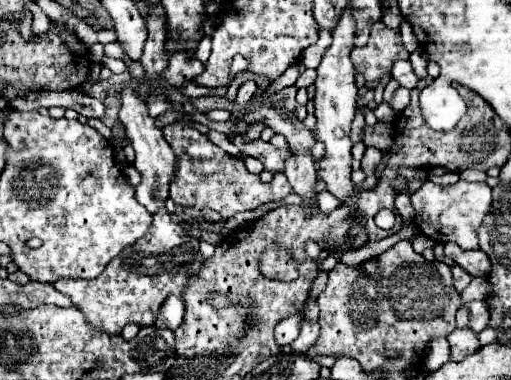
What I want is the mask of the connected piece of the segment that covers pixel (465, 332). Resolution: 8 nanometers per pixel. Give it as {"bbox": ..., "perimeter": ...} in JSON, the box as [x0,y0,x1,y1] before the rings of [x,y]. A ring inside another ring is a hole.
{"bbox":[448,327,480,361],"perimeter":[[[470,327],[454,329],[448,335],[448,343],[450,343],[450,349],[452,349],[452,355],[450,355],[452,361],[460,361],[466,355],[472,355],[480,347],[478,333],[474,333]]]}

